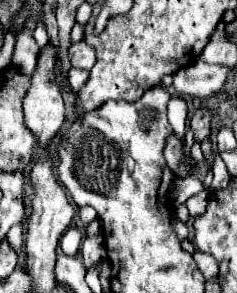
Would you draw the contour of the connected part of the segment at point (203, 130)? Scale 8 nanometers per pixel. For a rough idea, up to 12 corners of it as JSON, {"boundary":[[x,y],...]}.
{"boundary":[[198,108],[190,118],[194,140],[210,136],[212,110]]}

